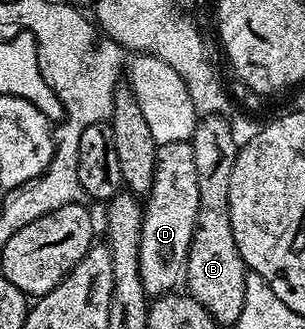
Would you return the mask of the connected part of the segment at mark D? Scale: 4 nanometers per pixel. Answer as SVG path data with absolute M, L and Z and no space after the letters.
M176 141L175 143L163 143L157 146L157 166L155 167L155 179L151 191L147 195L147 200L143 205L144 213L142 215L142 231L141 231L141 255L140 270L142 287L149 295L164 295L178 288L177 280L182 280L183 274L186 272L189 263L189 248L193 242L193 233L197 229L197 216L199 215L199 175L195 175L195 151L189 141Z

